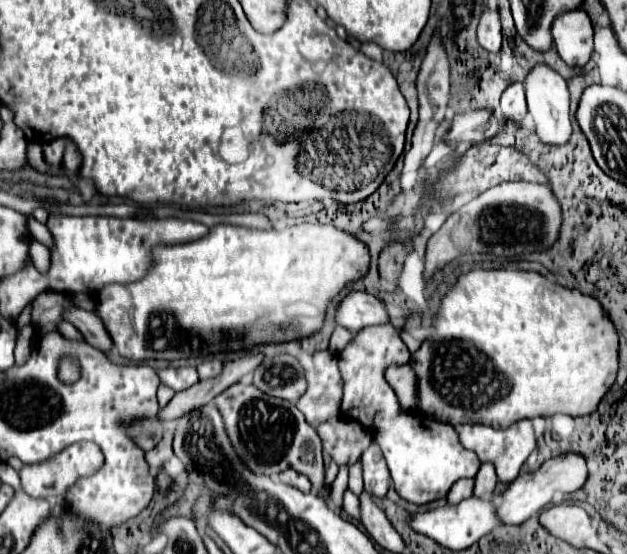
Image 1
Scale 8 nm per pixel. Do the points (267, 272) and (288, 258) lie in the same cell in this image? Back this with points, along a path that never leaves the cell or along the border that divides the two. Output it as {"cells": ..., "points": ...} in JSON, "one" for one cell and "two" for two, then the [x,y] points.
{"cells":"one","points":[[277,262]]}

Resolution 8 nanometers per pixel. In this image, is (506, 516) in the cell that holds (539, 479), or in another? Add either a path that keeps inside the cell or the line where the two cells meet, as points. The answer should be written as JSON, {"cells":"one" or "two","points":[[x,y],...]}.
{"cells":"one","points":[[521,500]]}

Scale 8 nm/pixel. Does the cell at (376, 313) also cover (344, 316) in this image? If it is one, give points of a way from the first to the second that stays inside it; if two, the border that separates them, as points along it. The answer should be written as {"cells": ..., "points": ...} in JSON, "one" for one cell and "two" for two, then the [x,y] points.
{"cells":"one","points":[[355,304]]}

